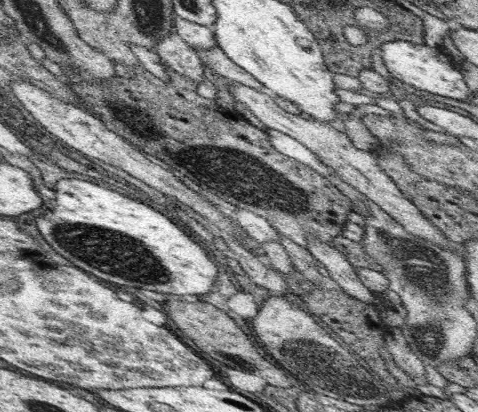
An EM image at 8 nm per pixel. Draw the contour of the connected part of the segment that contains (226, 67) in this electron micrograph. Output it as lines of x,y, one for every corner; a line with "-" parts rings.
219,45
209,49
197,49
196,53
202,60
203,64
212,68
217,74
228,78
231,81
237,81
242,85
255,88
262,93
270,93
268,88
265,88
259,80
253,78
244,68
235,64
225,53

